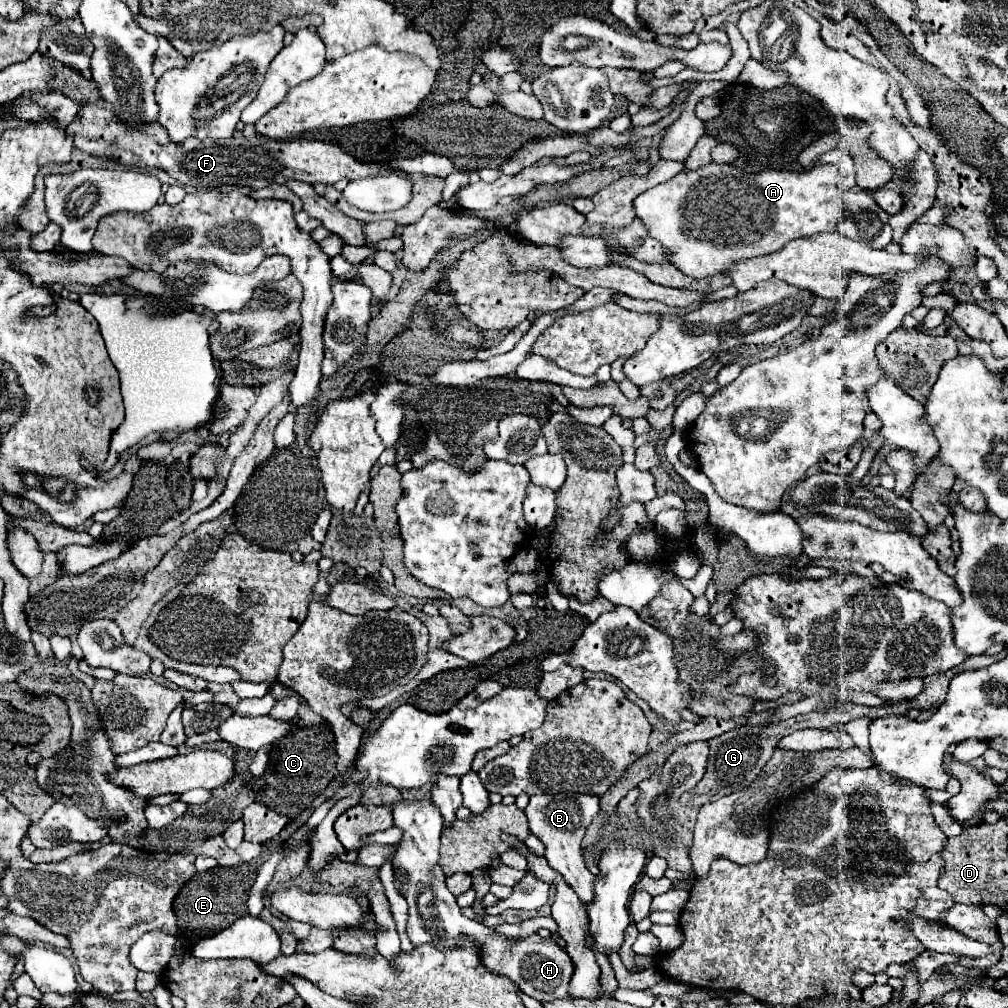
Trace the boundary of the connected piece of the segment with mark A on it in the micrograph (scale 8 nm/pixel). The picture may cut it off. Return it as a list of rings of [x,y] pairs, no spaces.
[[[710,162],[698,170],[684,170],[668,182],[642,192],[634,200],[634,212],[648,234],[662,244],[672,266],[690,278],[712,278],[726,274],[734,262],[772,254],[790,240],[834,232],[838,220],[842,220],[842,192],[836,186],[836,174],[838,166],[834,164],[820,164],[804,172],[762,170],[748,174],[732,164]]]

